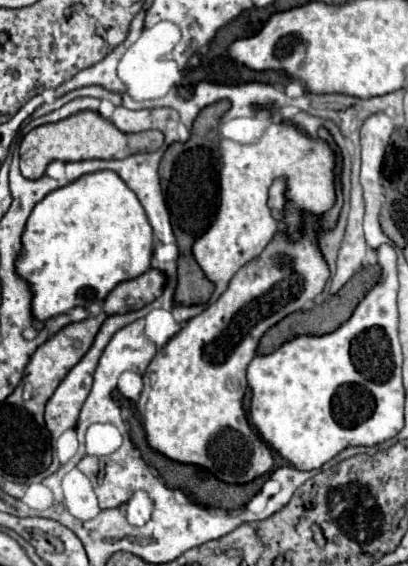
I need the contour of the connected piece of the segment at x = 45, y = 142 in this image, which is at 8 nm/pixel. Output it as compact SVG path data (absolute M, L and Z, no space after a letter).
M80 111L58 123L40 125L32 129L20 143L20 171L26 179L40 179L44 169L52 161L86 161L86 159L124 159L142 151L158 151L164 145L164 135L160 131L142 133L122 133L110 121L102 119L98 113Z

